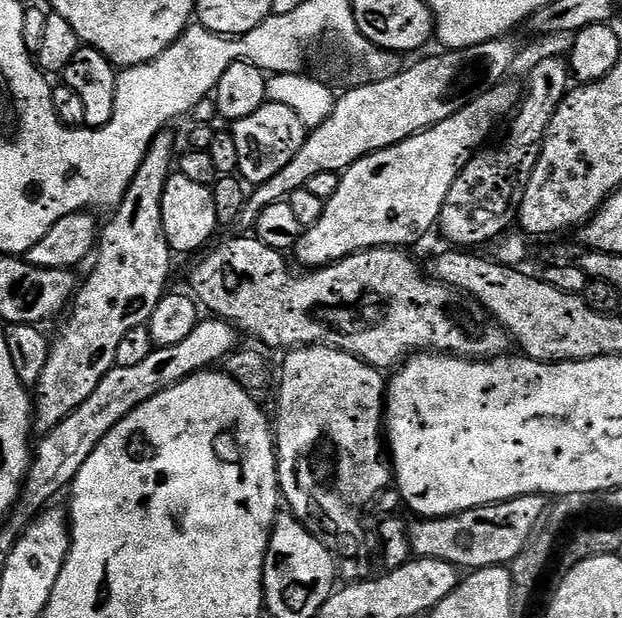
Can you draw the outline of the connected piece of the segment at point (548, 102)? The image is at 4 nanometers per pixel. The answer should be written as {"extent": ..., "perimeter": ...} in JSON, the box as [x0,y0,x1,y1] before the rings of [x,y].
{"extent":[437,56,571,250],"perimeter":[[[545,56],[529,72],[529,81],[523,84],[523,95],[519,100],[519,107],[512,117],[513,125],[509,128],[509,137],[502,148],[493,148],[490,152],[481,150],[470,159],[469,163],[451,182],[451,190],[447,190],[447,202],[443,202],[443,210],[437,219],[437,228],[447,239],[450,245],[461,250],[477,250],[480,244],[492,245],[514,227],[517,219],[517,210],[523,202],[523,194],[527,190],[527,182],[531,178],[531,170],[537,161],[537,154],[545,140],[547,130],[551,126],[551,118],[559,110],[563,98],[571,90],[571,73],[568,59],[557,56]]]}

